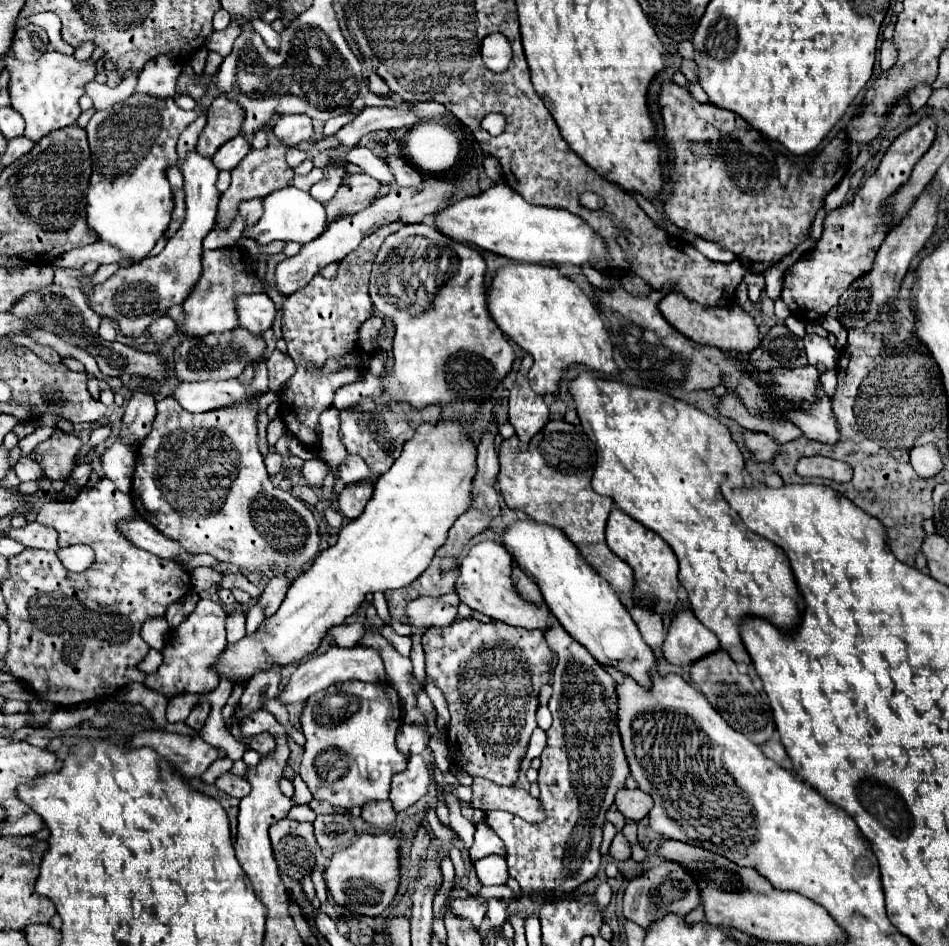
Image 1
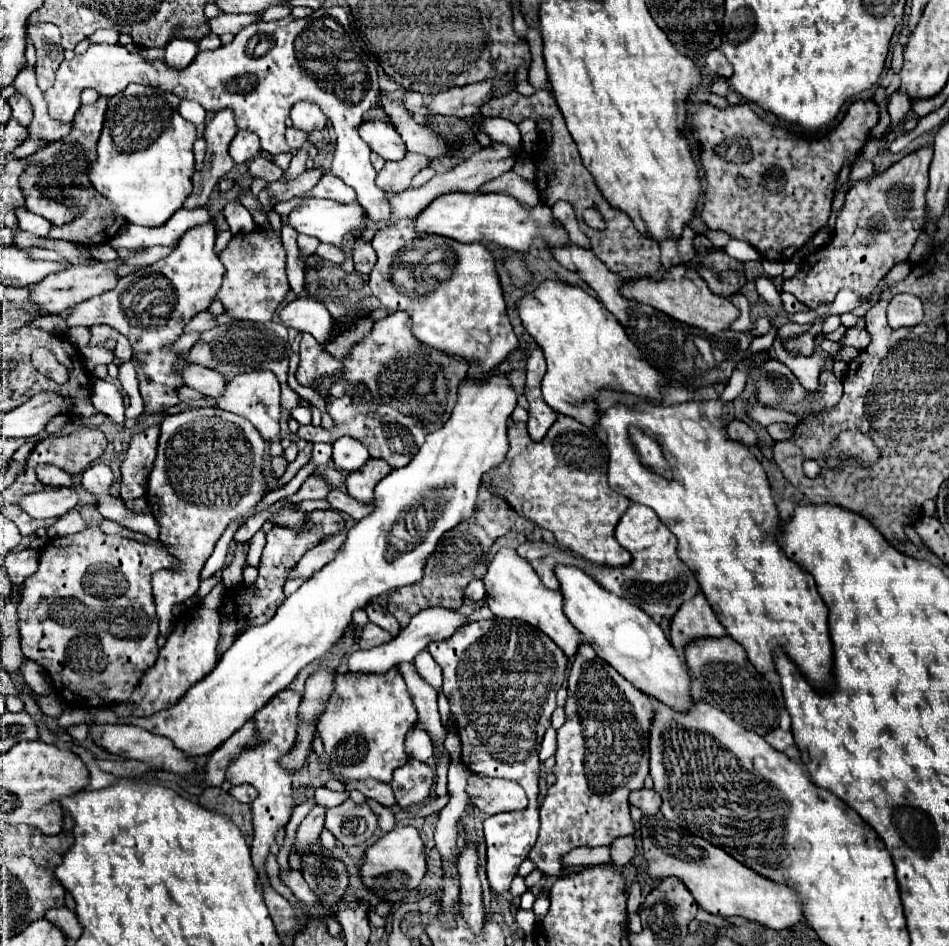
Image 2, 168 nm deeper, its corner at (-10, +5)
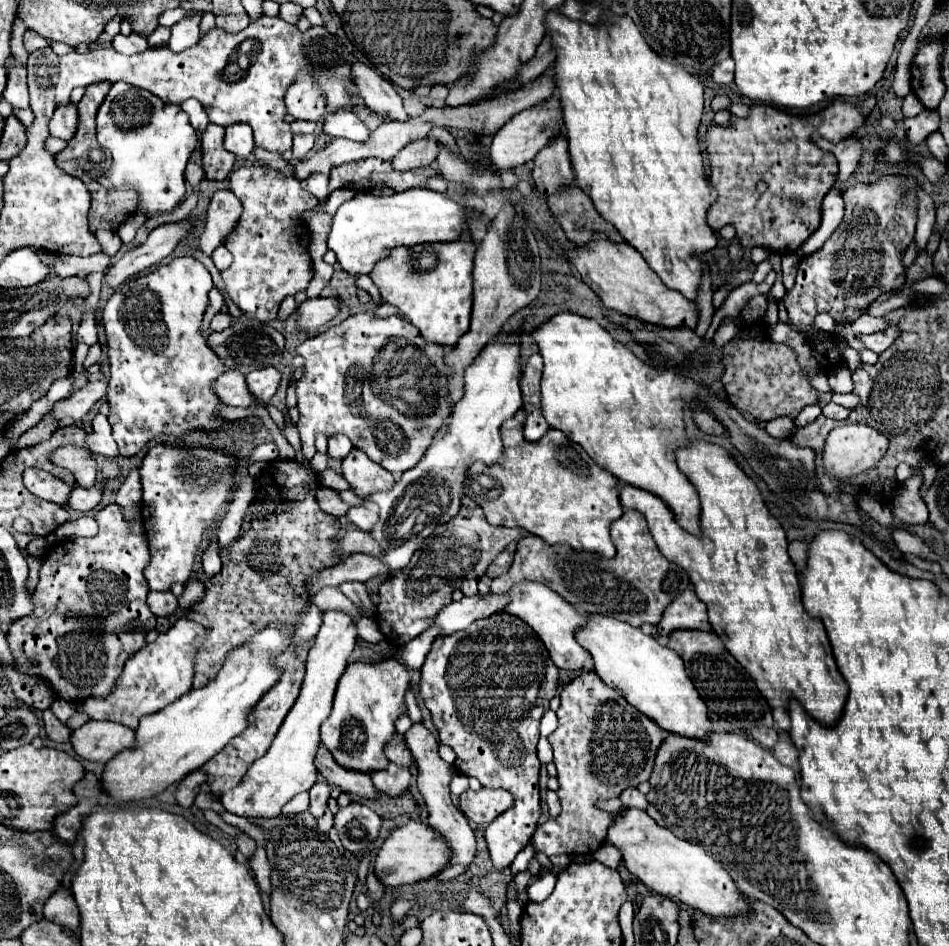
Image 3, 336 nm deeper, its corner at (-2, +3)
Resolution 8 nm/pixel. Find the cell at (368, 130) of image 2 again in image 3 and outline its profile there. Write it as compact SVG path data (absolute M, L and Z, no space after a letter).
M342 110L342 112L326 114L324 134L332 136L332 138L346 138L346 140L362 142L370 136L370 130L364 126L364 122L352 110Z

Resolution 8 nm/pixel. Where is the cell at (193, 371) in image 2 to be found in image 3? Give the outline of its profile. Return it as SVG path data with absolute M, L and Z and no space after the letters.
M230 370L216 380L216 394L230 406L252 406L254 396L246 388L246 376L238 370Z

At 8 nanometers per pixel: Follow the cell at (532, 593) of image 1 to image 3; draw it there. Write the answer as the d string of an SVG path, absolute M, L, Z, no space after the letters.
M626 510L618 520L610 526L610 536L616 546L614 558L596 556L592 564L580 564L580 552L570 548L568 544L546 544L538 536L526 536L518 542L518 550L514 556L512 568L498 576L490 590L494 594L506 594L514 582L534 580L546 584L554 592L558 592L566 602L578 606L586 616L604 614L614 616L616 620L628 622L636 628L644 624L656 626L666 610L666 606L688 588L690 578L686 572L670 572L672 562L668 562L658 550L646 518L636 510Z

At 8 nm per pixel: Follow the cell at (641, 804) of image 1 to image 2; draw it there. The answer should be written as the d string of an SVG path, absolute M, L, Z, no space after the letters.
M640 788L640 790L634 790L630 794L630 804L640 808L646 816L654 816L658 810L660 810L660 794L654 792L654 790L648 790L648 788Z

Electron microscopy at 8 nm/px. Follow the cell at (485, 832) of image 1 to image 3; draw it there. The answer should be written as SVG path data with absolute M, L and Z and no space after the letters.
M500 612L500 614L494 614L490 618L482 618L482 620L476 620L474 624L470 624L470 628L462 630L462 632L454 632L454 636L438 636L436 642L432 644L432 650L422 666L422 678L420 678L420 696L424 698L424 704L426 708L432 712L432 720L434 720L434 728L438 730L438 738L440 738L440 744L446 744L450 746L454 752L456 752L456 762L454 762L454 768L466 776L474 776L478 778L478 782L482 782L482 786L488 786L488 788L504 788L508 792L512 792L514 796L514 804L512 808L508 808L502 816L498 816L488 828L486 828L486 842L488 842L488 850L490 850L490 858L494 862L494 866L498 870L506 868L512 864L512 860L516 858L516 854L528 844L528 840L532 838L534 834L534 828L538 824L538 818L540 818L540 786L538 786L538 776L540 776L540 760L536 756L536 744L538 744L538 738L540 738L540 732L538 732L538 726L540 726L540 718L544 714L544 710L548 710L548 702L558 694L558 668L554 666L554 662L550 660L548 656L548 650L546 646L542 644L542 640L538 638L538 634L520 618L508 614L508 612Z

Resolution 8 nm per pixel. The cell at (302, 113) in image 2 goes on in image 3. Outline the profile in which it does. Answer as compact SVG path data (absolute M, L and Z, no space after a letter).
M300 72L286 92L288 114L296 120L318 122L326 114L326 100L322 88L312 80L310 72Z

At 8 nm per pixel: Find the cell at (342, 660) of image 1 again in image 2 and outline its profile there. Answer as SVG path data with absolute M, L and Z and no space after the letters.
M426 608L422 612L418 612L416 616L412 616L410 624L392 640L380 644L380 646L374 646L370 650L354 650L350 656L348 656L348 672L372 672L372 674L384 674L388 672L390 668L398 666L400 662L412 662L414 656L424 650L430 642L434 640L444 640L444 638L450 638L460 626L466 624L466 616L462 614L456 614L454 610L448 610L448 608Z

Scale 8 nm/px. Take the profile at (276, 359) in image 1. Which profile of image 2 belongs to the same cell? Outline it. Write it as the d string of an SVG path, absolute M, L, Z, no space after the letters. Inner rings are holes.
M398 310L388 314L386 318L374 322L372 334L358 342L344 360L330 356L312 338L312 334L302 334L296 380L302 386L312 386L318 378L328 376L320 386L320 394L328 400L328 414L336 426L332 430L314 426L298 428L298 438L332 444L336 438L348 434L360 440L372 458L386 460L392 468L406 466L418 452L418 446L422 446L426 434L438 430L444 424L444 418L452 412L458 398L458 386L466 378L468 370L464 360L450 358L414 342L410 326L412 322L406 312ZM340 368L344 368L344 374L332 376ZM340 378L350 382L348 390L340 400L332 400L328 398L328 386Z

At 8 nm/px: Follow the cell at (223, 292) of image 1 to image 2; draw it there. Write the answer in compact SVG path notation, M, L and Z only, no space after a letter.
M240 194L240 202L256 214L256 222L262 228L258 234L236 234L230 244L220 252L220 260L226 268L222 288L218 290L218 300L224 306L224 314L232 320L250 320L250 322L268 322L272 320L278 306L288 294L286 280L286 250L282 248L280 238L270 230L266 212L252 194Z

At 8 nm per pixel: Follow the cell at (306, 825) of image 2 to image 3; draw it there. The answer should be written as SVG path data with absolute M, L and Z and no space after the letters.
M316 782L310 788L310 812L320 818L324 814L324 806L330 798L330 786L326 782Z

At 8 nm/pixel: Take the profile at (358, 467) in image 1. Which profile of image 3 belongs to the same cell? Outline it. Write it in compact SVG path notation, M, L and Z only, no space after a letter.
M334 434L328 438L328 456L332 458L338 458L338 460L346 458L350 448L352 448L352 442L344 434Z

